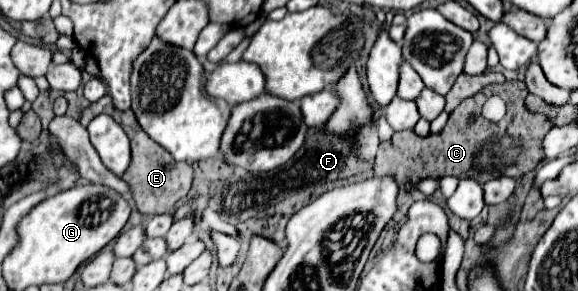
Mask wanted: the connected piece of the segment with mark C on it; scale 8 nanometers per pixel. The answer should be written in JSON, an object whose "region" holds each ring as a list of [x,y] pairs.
{"region":[[[505,81],[503,85],[489,85],[483,89],[487,97],[493,93],[507,101],[507,115],[499,123],[491,123],[481,117],[481,107],[485,101],[471,97],[463,101],[451,115],[445,129],[439,135],[429,135],[425,139],[417,137],[413,131],[395,133],[389,141],[379,145],[375,157],[375,175],[393,175],[399,183],[415,183],[417,177],[471,177],[481,185],[495,177],[519,179],[527,171],[533,171],[545,157],[541,141],[553,127],[549,117],[531,113],[525,109],[527,87],[523,81]]]}

